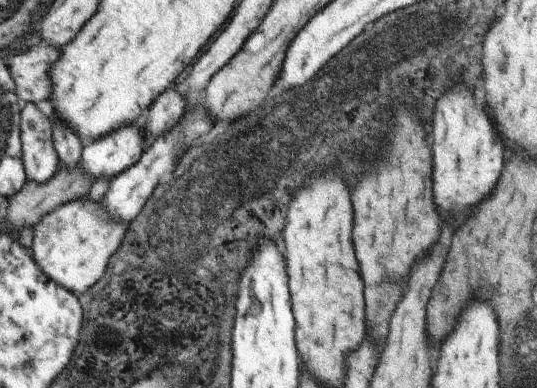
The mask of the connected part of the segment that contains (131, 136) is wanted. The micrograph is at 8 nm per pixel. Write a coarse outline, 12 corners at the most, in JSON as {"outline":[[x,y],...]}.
{"outline":[[138,123],[84,144],[79,162],[95,181],[132,166],[148,148]]}

